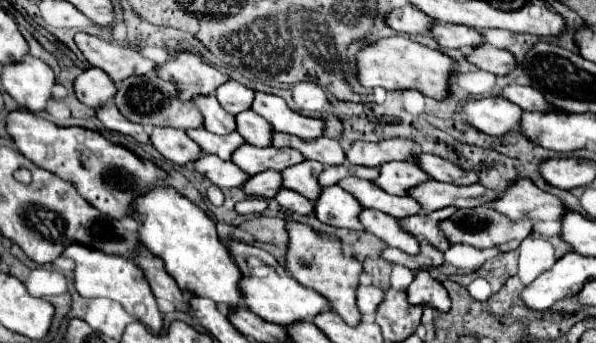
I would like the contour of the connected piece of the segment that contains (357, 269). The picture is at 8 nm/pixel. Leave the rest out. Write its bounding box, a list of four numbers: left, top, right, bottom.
[284,221,362,325]

